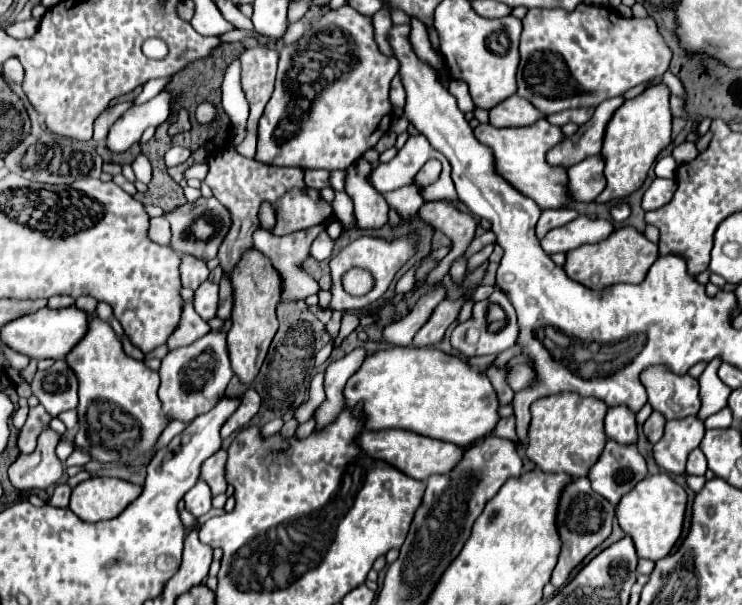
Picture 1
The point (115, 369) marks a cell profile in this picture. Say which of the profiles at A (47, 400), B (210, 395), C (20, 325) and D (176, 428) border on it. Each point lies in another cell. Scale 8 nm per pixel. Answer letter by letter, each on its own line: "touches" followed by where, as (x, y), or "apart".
A: touches (78, 381)
B: touches (160, 398)
C: touches (82, 338)
D: touches (158, 438)

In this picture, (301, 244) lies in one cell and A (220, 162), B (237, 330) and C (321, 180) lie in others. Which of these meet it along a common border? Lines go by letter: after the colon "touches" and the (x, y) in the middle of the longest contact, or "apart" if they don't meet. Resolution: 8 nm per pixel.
A: touches (253, 235)
B: touches (274, 267)
C: apart

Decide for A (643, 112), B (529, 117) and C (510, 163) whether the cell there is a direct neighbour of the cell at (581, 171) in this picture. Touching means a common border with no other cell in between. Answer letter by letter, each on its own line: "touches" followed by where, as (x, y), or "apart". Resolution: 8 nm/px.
A: touches (604, 176)
B: apart
C: touches (569, 185)

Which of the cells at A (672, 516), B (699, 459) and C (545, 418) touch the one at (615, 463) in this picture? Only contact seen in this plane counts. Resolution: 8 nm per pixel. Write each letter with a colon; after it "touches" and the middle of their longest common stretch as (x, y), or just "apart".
A: touches (630, 490)
B: apart
C: touches (598, 457)

